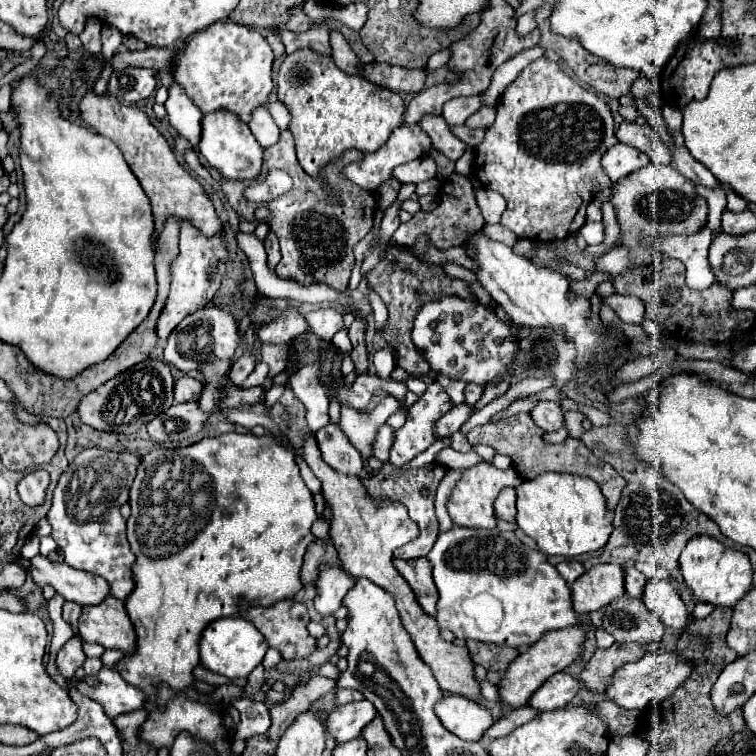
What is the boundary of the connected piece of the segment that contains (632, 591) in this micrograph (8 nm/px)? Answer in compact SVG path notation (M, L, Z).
M635 566L625 568L625 592L633 598L643 598L643 590L647 584L647 576L643 572L639 572Z

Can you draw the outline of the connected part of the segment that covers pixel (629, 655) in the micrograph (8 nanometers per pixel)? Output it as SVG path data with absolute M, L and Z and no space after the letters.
M613 644L611 648L597 648L593 658L589 660L585 672L581 674L581 682L591 692L603 692L613 680L613 672L627 662L635 662L645 654L645 646L641 644Z

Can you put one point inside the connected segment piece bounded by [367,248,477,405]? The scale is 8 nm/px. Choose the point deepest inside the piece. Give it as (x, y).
(404, 287)

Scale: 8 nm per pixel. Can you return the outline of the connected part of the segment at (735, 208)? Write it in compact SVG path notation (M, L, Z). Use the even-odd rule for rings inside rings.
M727 188L727 208L731 212L741 212L741 210L747 210L749 202L747 200L741 200L741 196L737 196L731 188Z

